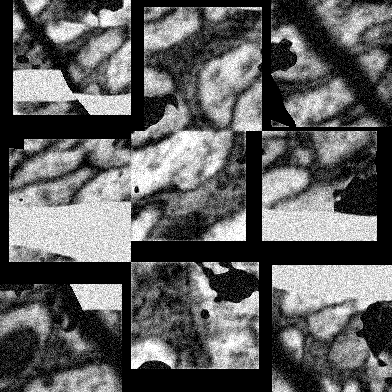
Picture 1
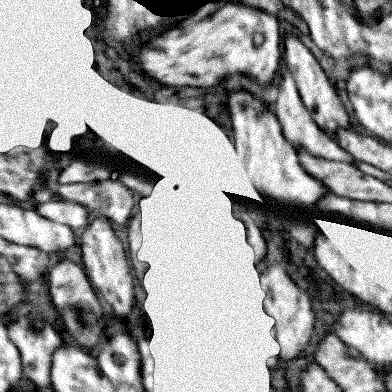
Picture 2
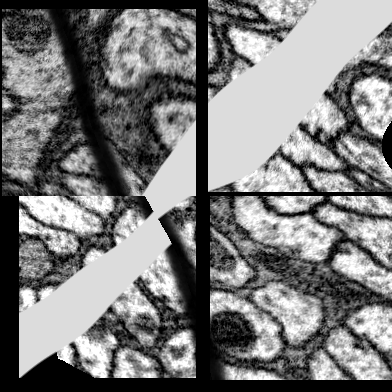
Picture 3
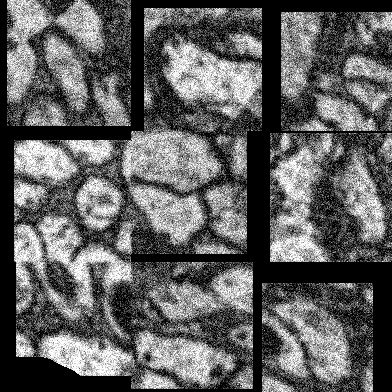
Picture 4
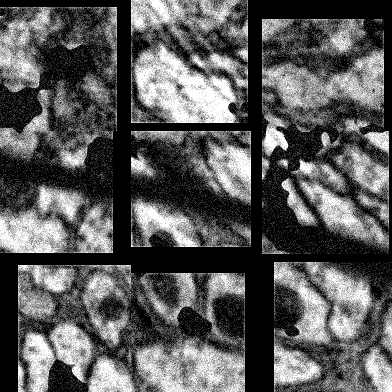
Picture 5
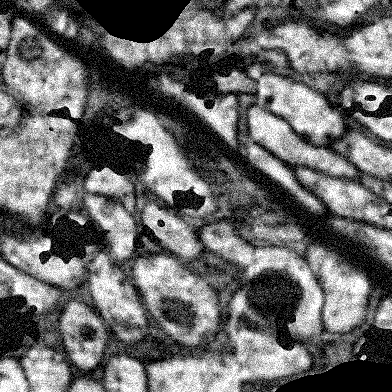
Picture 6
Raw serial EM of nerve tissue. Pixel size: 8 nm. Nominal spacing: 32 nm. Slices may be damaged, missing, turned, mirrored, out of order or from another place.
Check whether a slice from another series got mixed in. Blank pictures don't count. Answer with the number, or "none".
none

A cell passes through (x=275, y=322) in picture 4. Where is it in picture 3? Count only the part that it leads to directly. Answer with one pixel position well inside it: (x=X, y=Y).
(x=234, y=325)

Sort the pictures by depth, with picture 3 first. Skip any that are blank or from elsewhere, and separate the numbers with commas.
3, 2, 1, 5, 6, 4

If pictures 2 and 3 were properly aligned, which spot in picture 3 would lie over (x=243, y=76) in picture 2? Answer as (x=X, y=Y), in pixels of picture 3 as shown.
(x=169, y=85)

